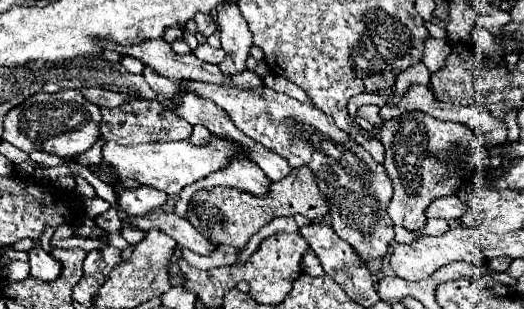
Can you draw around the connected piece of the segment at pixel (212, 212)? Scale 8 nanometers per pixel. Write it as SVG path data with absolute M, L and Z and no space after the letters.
M308 167L292 169L292 173L288 177L272 183L270 195L266 195L266 197L254 197L254 195L248 195L244 191L236 191L230 187L200 189L190 197L186 217L212 243L230 245L234 249L244 249L246 243L250 241L250 237L254 233L258 233L264 225L268 225L274 217L296 215L296 213L312 219L312 221L320 219L328 213L326 201L320 195L316 181L312 179L312 173Z

